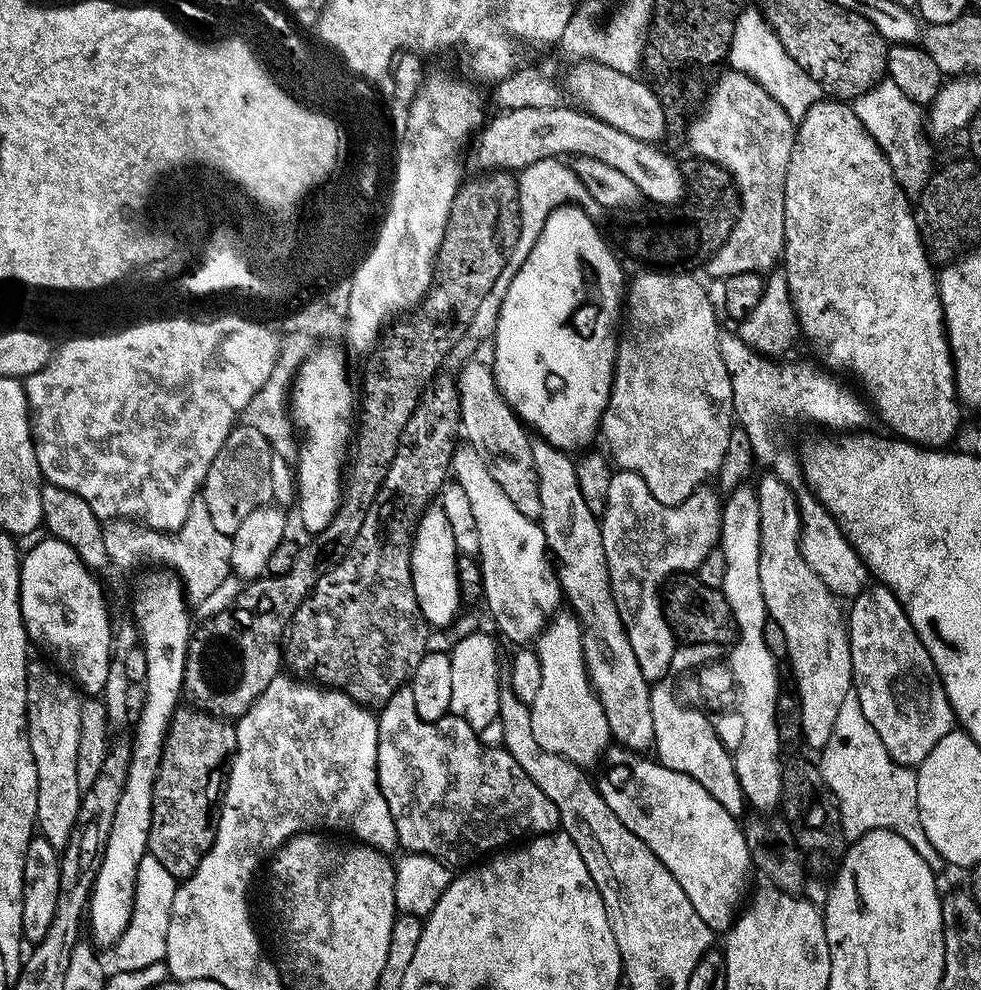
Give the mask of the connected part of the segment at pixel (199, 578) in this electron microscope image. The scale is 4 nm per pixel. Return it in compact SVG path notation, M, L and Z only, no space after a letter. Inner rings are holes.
M202 496L192 500L187 516L182 526L167 540L166 548L162 554L165 562L174 566L178 578L189 601L199 603L215 591L225 578L231 575L230 550L232 539L217 530L210 519L210 510Z

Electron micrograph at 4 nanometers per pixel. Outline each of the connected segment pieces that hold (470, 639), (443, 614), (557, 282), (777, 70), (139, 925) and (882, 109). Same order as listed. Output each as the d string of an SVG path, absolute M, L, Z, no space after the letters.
M472 632L450 648L450 706L451 715L462 718L471 728L483 730L497 723L500 715L500 664L496 661L496 644L484 632Z
M432 506L416 521L412 538L412 577L414 578L414 594L418 598L418 606L422 610L424 620L433 629L444 628L456 616L456 611L462 608L458 574L456 573L456 543L454 534L450 534L450 524L446 522L446 514L439 506Z
M577 206L555 208L548 215L538 238L534 242L534 246L530 250L530 254L526 258L526 262L522 262L518 274L514 274L514 278L510 282L510 288L506 291L506 298L502 302L501 312L497 318L494 343L491 345L491 348L493 348L490 369L501 398L509 405L522 425L529 429L532 427L539 439L545 440L550 446L569 454L575 453L577 450L587 449L591 445L588 443L594 438L597 439L600 419L604 416L605 406L608 405L608 398L612 389L612 375L616 369L618 321L622 316L622 293L626 288L626 276L624 280L624 272L620 269L615 254L608 249L607 242L600 237L600 231L598 225L587 217L583 209Z
M758 22L758 34L734 34L727 63L731 71L744 72L752 80L757 80L793 118L803 116L807 108L821 99L822 93L818 85L789 58L782 42L776 36L776 31L771 28L766 32L762 28L762 22Z
M145 853L142 861L139 862L138 872L135 875L134 904L131 922L127 924L127 929L119 936L112 948L112 951L114 951L114 965L112 966L115 971L140 970L140 968L146 968L146 966L164 960L164 949L166 948L165 934L168 932L168 922L165 918L172 909L172 902L177 887L178 882L176 878L151 853Z
M881 82L869 92L856 97L854 111L858 122L868 131L872 141L884 151L884 155L896 169L896 180L900 183L900 187L908 193L909 197L919 197L922 189L928 184L928 177L934 171L932 148L922 135L926 120L922 115L921 105L906 98L906 94L898 90L898 86L894 86L891 82Z

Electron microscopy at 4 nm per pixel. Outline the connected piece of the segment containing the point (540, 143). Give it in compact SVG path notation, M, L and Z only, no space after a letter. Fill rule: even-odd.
M569 107L514 109L497 113L498 116L491 117L477 133L471 160L483 170L511 171L523 170L539 160L589 156L626 174L645 201L672 204L683 194L684 188L686 192L686 180L680 177L679 166L663 147L639 141L592 115Z

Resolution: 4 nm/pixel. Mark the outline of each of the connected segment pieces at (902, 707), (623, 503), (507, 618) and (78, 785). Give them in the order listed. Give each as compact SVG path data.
M865 587L864 591L851 601L852 609L847 609L846 612L854 691L862 706L862 714L869 716L868 724L874 726L878 738L882 738L882 746L886 746L888 757L898 764L919 766L926 754L930 754L930 750L934 750L934 746L938 746L938 742L942 742L942 738L946 738L946 734L953 731L957 719L952 713L950 698L946 698L942 678L898 598L894 598L889 588L872 587Z
M623 470L613 471L610 478L610 486L606 490L606 504L603 512L599 513L598 519L600 521L600 533L602 534L602 550L606 556L606 566L608 567L608 581L610 582L610 590L612 591L612 598L614 606L618 610L618 614L622 620L622 626L626 632L626 638L630 642L630 646L634 650L634 658L638 660L638 666L642 674L649 682L660 682L665 679L664 675L668 672L668 667L671 669L674 664L674 657L678 647L677 637L674 635L672 628L668 625L668 616L665 609L659 603L648 604L652 600L652 595L659 593L663 589L665 583L672 579L677 574L692 574L697 571L697 568L706 555L710 554L712 549L715 549L720 543L720 509L722 507L721 497L716 497L716 492L712 486L705 486L700 488L694 494L690 494L690 498L686 498L680 504L663 504L658 502L658 498L654 498L654 494L650 494L650 490L646 486L646 482L642 482L642 478L638 478L638 474L633 472L626 472Z
M453 447L451 469L454 482L462 486L470 502L470 514L478 532L478 563L484 583L483 603L492 611L500 632L516 646L535 641L562 604L562 589L546 551L544 531L533 517L514 510L514 502L494 482L482 458L469 449Z
M36 658L29 659L28 662L28 737L30 750L34 754L34 766L38 766L38 832L48 839L50 846L62 850L80 813L82 782L78 778L78 742L82 734L82 696L51 663L48 664L43 664Z

